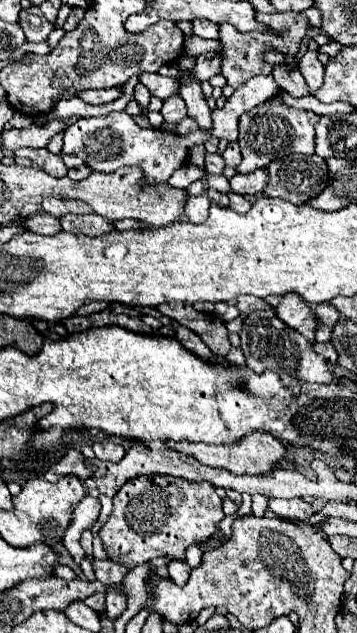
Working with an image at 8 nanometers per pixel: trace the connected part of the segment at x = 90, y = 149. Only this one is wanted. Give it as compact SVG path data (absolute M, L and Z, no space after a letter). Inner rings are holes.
M120 111L104 117L78 119L74 125L70 125L64 131L64 145L60 153L82 157L90 169L102 171L102 173L110 173L124 165L134 165L142 169L146 185L158 185L168 181L168 177L174 171L186 165L188 151L192 145L204 143L204 141L206 141L204 131L196 131L182 137L166 129L144 129L144 127L138 127L126 111Z

